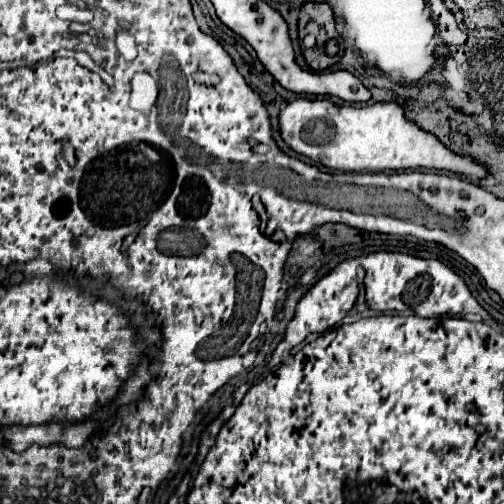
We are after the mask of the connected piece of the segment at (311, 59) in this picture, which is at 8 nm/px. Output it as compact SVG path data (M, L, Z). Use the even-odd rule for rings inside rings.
M320 43L316 49L304 49L304 57L306 57L308 65L310 65L314 71L324 71L324 69L328 69L328 67L332 67L332 65L336 65L336 63L340 61L340 55L328 57L322 43Z

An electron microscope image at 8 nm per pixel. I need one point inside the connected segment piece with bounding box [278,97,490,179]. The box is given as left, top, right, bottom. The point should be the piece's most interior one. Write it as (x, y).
(376, 138)

